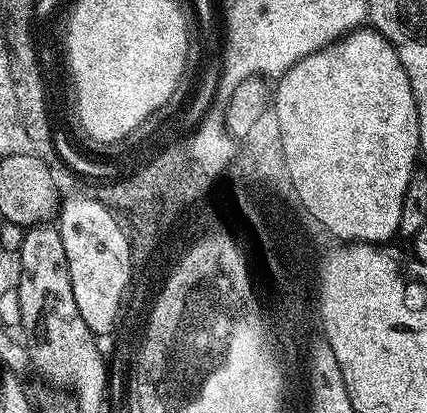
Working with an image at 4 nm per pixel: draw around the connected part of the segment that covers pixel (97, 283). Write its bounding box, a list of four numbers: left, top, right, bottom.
[56,196,128,336]

